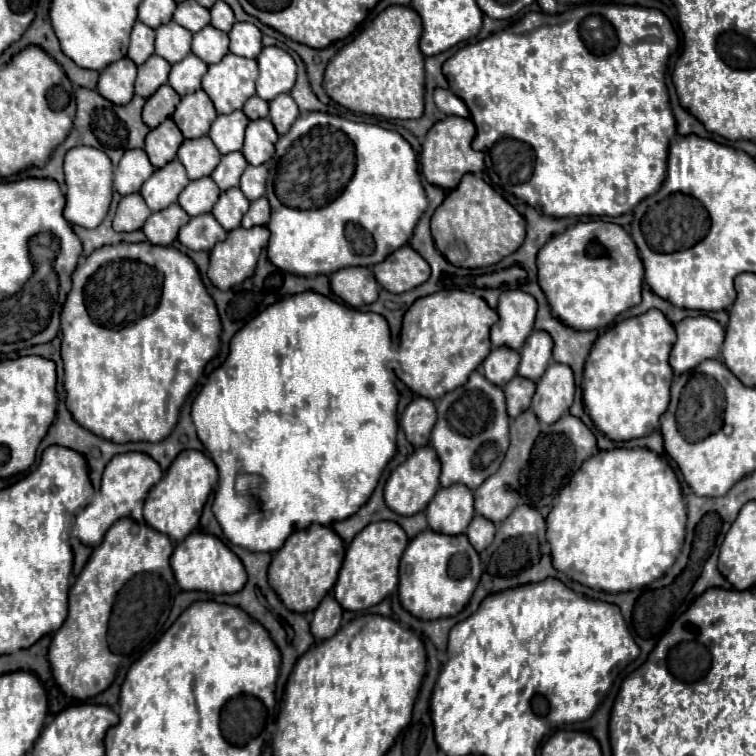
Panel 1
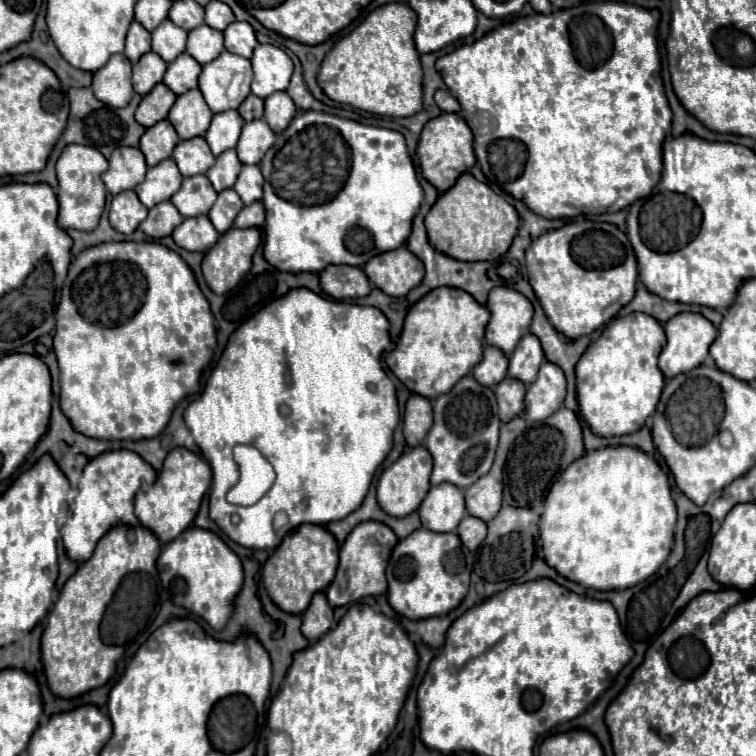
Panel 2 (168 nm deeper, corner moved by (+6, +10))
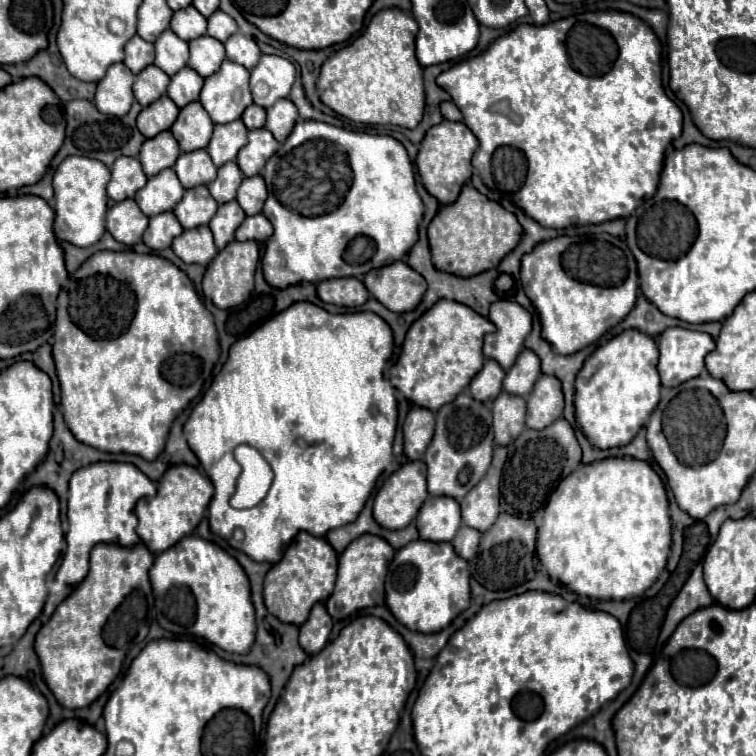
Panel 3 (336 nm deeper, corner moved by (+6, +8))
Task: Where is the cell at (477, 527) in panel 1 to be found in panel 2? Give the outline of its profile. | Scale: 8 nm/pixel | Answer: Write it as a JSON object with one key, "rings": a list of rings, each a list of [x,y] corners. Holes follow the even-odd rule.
{"rings":[[[465,516],[461,520],[461,524],[457,526],[457,536],[471,552],[475,552],[479,548],[481,540],[485,540],[485,528],[487,528],[487,524],[483,520],[477,520],[473,516]]]}

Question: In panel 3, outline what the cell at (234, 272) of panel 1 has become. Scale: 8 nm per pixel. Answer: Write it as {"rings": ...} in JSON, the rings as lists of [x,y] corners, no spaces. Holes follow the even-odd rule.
{"rings":[[[255,240],[229,242],[223,250],[219,250],[213,262],[209,262],[207,272],[203,276],[203,294],[211,298],[217,308],[239,306],[253,292],[253,274],[257,268],[257,260],[259,260],[259,246]]]}

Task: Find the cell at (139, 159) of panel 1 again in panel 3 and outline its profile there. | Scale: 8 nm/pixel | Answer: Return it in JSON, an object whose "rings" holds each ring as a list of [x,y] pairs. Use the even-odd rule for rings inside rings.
{"rings":[[[117,158],[111,166],[111,180],[107,184],[107,196],[115,202],[133,198],[133,194],[143,188],[147,182],[147,176],[143,172],[143,166],[137,158]]]}

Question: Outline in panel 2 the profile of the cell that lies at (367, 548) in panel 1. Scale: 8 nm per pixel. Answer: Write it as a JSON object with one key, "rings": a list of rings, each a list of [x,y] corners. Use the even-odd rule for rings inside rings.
{"rings":[[[373,520],[357,524],[357,528],[353,528],[353,532],[347,536],[345,544],[341,546],[341,560],[339,560],[335,580],[325,592],[329,604],[333,608],[337,608],[337,606],[345,606],[345,604],[355,602],[365,596],[377,596],[377,594],[387,592],[385,564],[395,548],[395,544],[397,544],[397,536],[389,526],[385,526],[381,522],[373,522]]]}

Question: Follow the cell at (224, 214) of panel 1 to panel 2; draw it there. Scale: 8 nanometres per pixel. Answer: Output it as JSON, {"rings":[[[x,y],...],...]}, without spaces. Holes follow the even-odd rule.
{"rings":[[[229,188],[225,192],[219,192],[217,202],[209,210],[209,220],[215,226],[215,230],[219,234],[223,234],[233,226],[233,220],[241,212],[241,208],[243,208],[241,198],[237,196],[237,192],[233,188]]]}

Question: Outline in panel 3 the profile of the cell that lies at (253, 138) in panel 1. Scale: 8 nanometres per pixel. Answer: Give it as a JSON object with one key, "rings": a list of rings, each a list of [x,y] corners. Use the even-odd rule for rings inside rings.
{"rings":[[[267,128],[251,130],[247,144],[237,154],[237,164],[245,176],[255,176],[263,170],[265,162],[277,152],[279,142]]]}

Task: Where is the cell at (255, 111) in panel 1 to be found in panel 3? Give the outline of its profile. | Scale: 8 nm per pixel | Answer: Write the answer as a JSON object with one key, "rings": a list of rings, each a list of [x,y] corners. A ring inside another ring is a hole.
{"rings":[[[251,104],[251,106],[243,112],[241,120],[245,122],[245,126],[247,126],[249,130],[263,128],[263,124],[265,124],[265,108],[261,108],[261,106],[257,106],[257,104]]]}

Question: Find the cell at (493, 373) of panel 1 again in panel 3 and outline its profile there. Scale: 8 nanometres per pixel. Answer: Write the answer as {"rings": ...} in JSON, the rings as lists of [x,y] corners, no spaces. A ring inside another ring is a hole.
{"rings":[[[491,358],[485,360],[483,368],[469,384],[471,396],[481,402],[493,402],[493,398],[497,398],[497,394],[503,390],[503,378],[505,370],[501,370],[501,366],[497,366],[497,362],[493,362]]]}

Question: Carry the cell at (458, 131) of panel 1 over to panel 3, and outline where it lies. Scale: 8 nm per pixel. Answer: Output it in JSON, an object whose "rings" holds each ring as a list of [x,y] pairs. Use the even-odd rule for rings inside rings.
{"rings":[[[443,120],[441,124],[437,124],[437,126],[427,130],[427,134],[425,134],[423,142],[421,142],[421,148],[419,148],[415,164],[417,164],[419,176],[423,180],[423,186],[441,204],[455,202],[455,198],[459,196],[461,188],[469,182],[469,178],[473,174],[471,158],[473,158],[475,150],[477,150],[477,136],[463,122]]]}

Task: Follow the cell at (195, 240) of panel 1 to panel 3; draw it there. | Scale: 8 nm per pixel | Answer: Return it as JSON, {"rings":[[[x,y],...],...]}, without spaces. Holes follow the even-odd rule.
{"rings":[[[197,226],[193,230],[183,230],[183,234],[173,240],[171,248],[187,264],[207,266],[217,254],[217,246],[213,242],[213,234],[209,226]]]}

